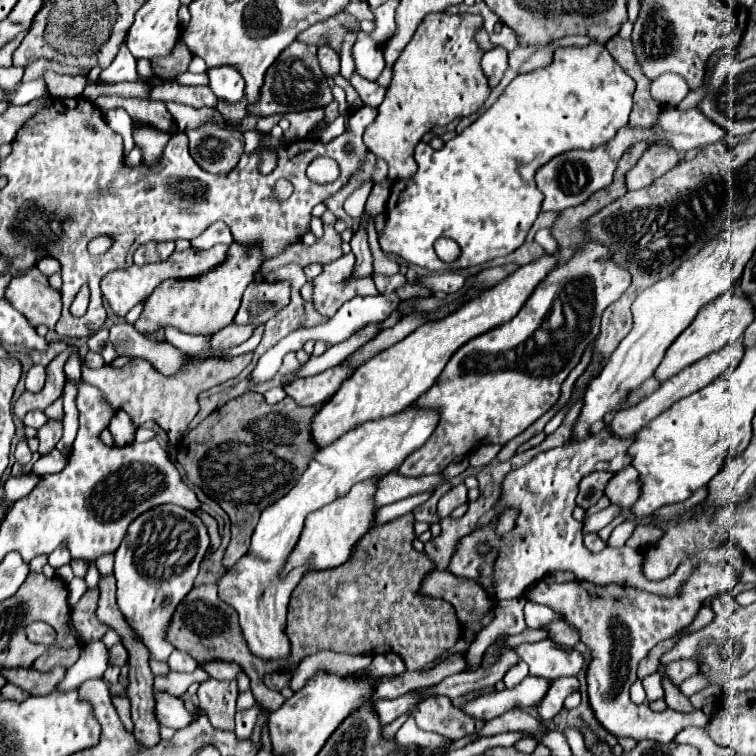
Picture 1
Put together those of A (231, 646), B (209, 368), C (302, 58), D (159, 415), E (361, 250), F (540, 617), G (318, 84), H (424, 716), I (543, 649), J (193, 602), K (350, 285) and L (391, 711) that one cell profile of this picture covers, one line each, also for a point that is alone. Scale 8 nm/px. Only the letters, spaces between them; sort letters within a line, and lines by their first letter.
A J
B D
C G
E
F
H
I
K
L

